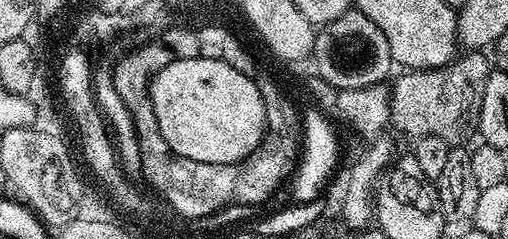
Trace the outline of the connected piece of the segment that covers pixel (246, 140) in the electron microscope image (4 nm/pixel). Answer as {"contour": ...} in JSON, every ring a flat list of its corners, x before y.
{"contour":[[174,58,153,76,150,98,164,142,175,157,183,156,188,162,238,164,256,150,266,130,265,106,257,83,219,58]]}

